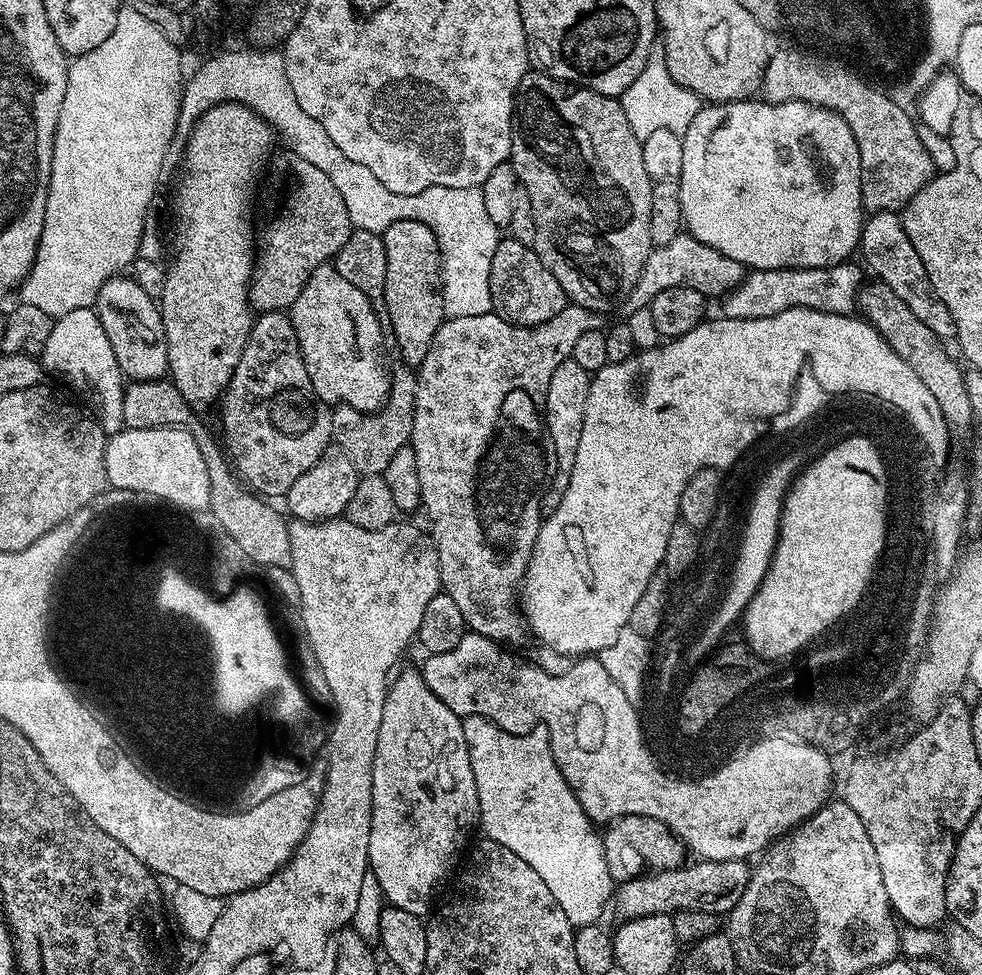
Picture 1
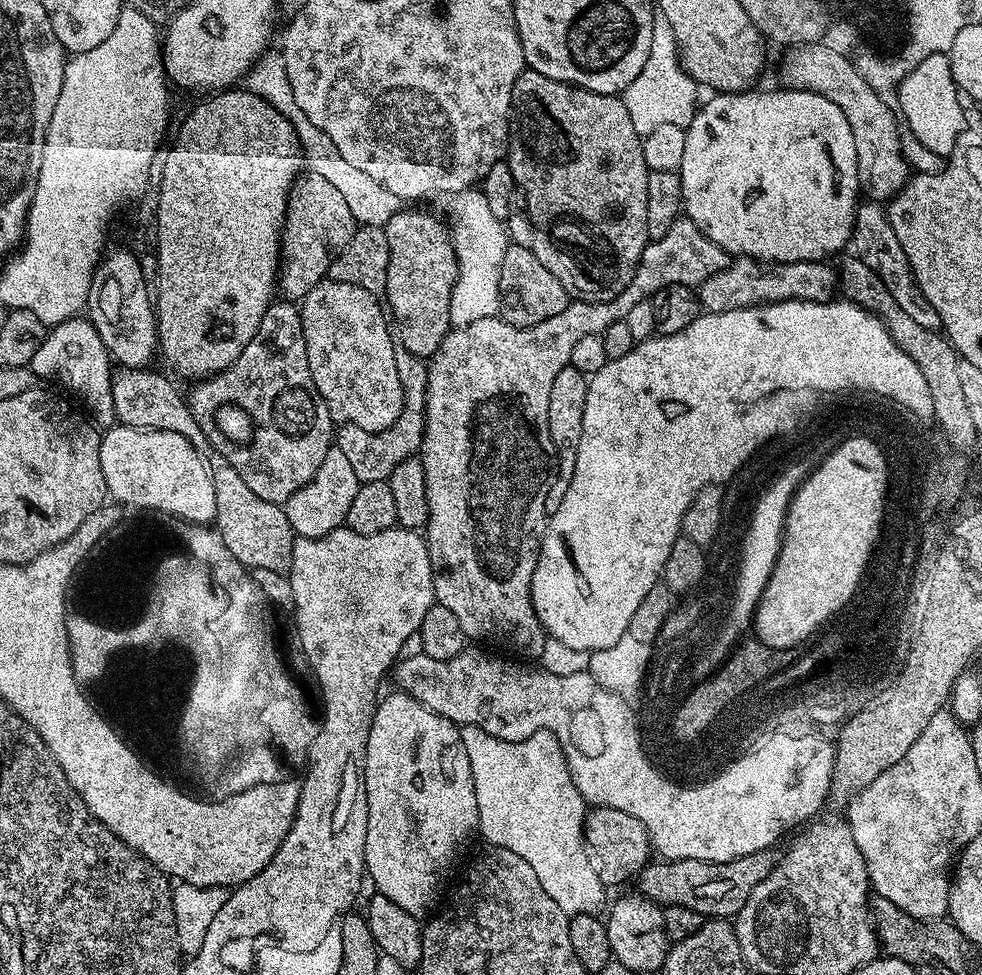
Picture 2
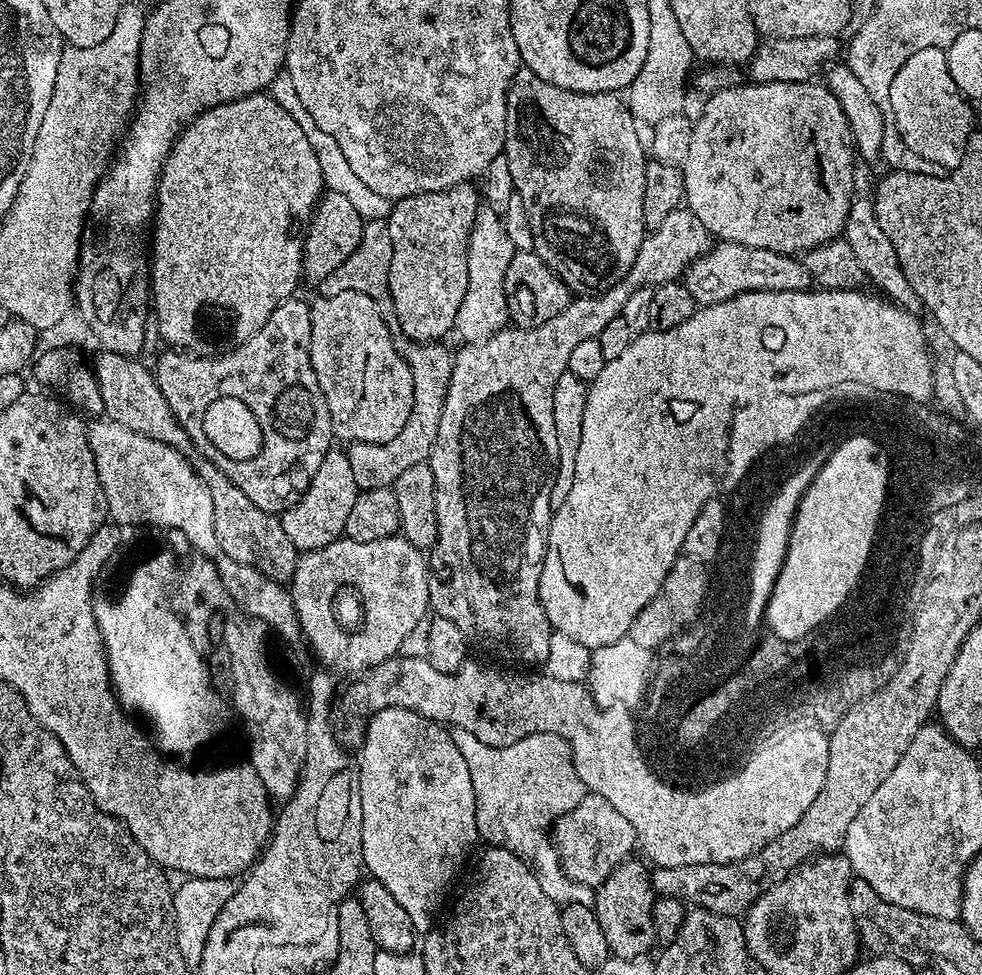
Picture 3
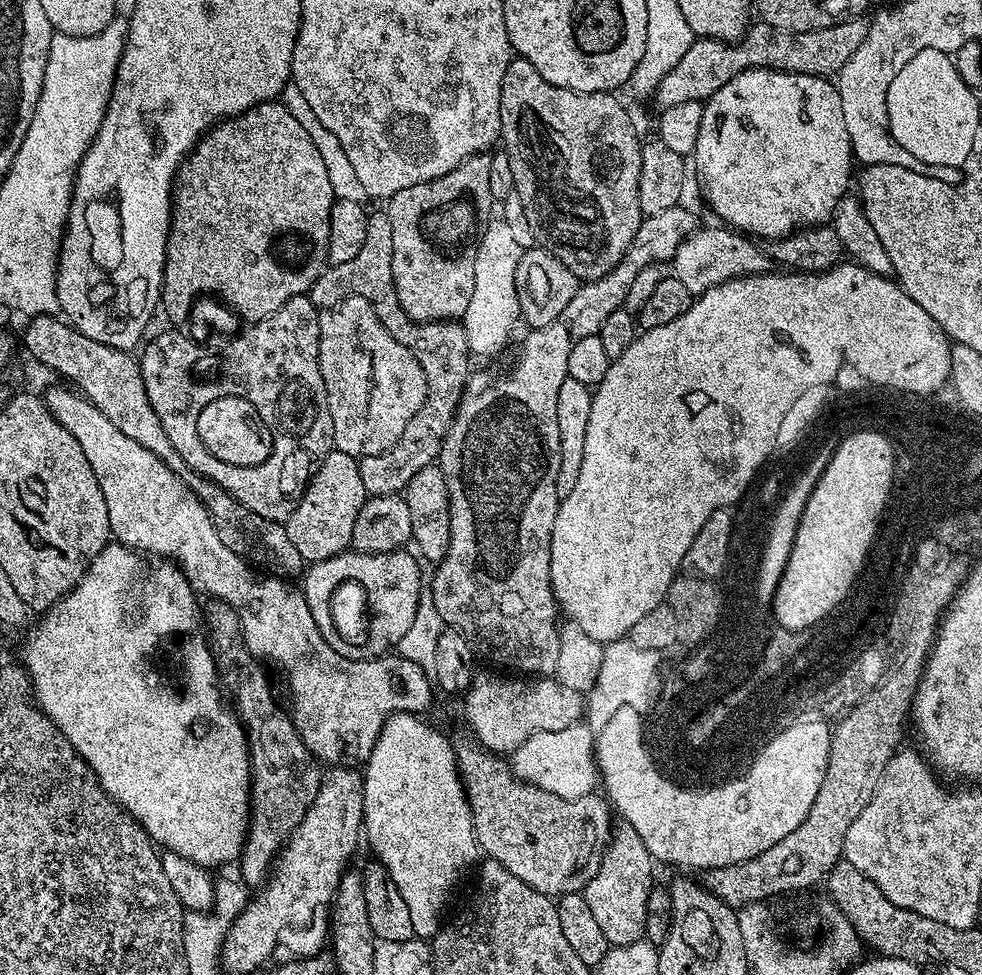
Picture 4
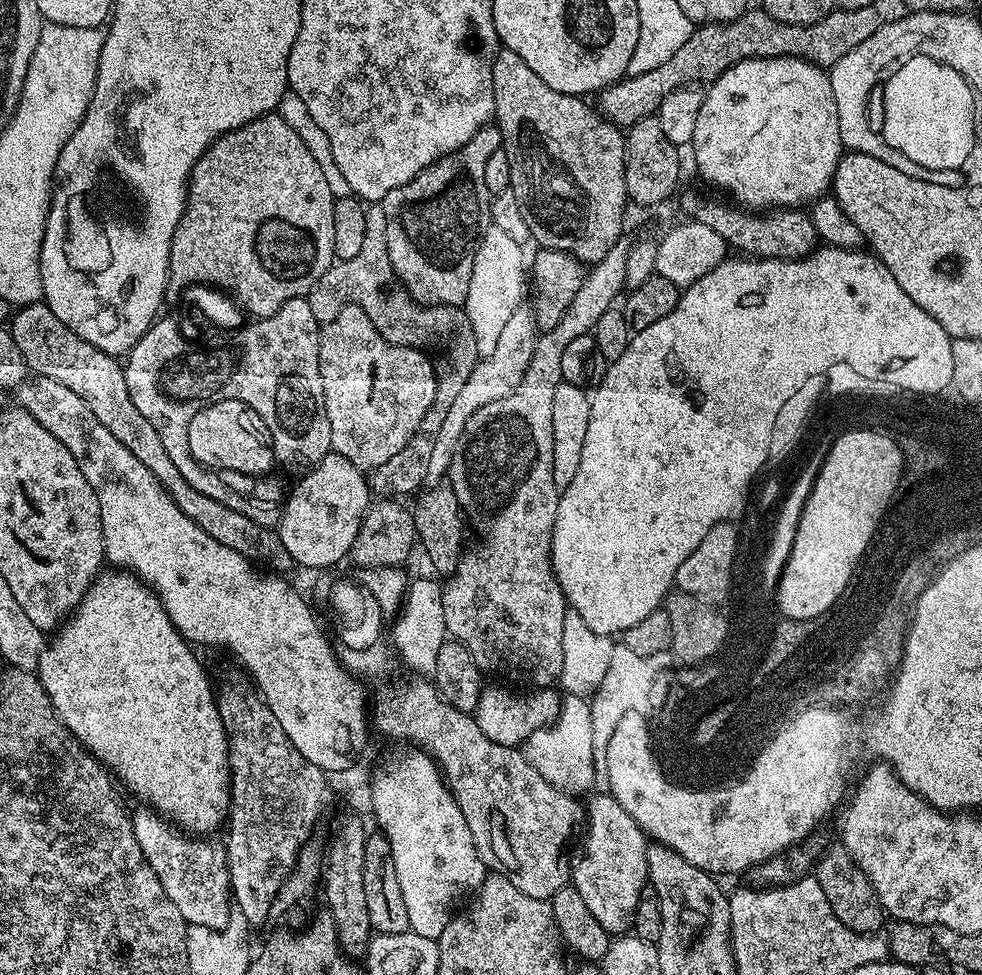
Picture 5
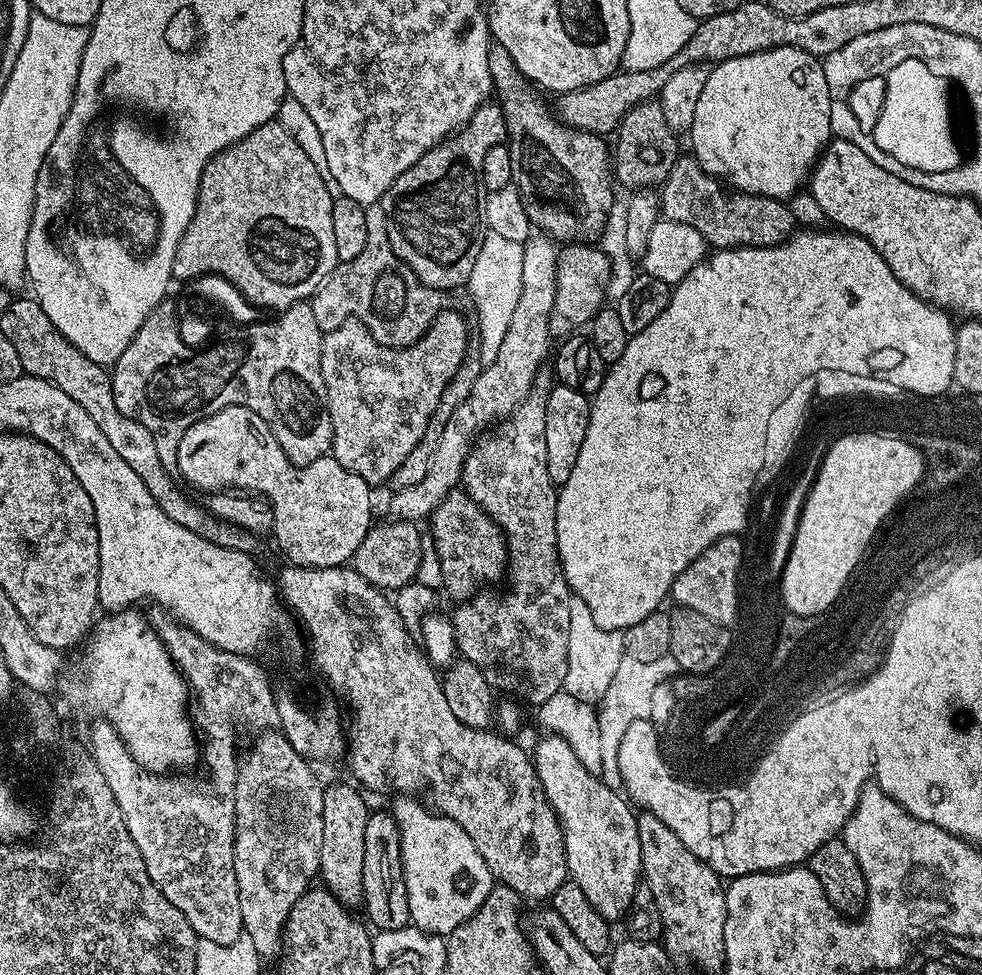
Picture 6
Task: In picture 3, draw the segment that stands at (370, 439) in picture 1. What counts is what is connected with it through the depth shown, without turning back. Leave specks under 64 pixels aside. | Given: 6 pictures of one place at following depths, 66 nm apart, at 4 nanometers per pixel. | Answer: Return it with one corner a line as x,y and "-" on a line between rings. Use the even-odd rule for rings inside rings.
405,339
402,344
402,355
414,374
414,406
402,434
390,438
390,442
351,441
346,451
354,473
354,482
361,492
375,488
391,488
396,480
410,466
425,463
432,454
434,438
438,438
438,422
442,418
442,406
446,402
446,390
450,386
453,353
448,353
447,343
429,342
418,344

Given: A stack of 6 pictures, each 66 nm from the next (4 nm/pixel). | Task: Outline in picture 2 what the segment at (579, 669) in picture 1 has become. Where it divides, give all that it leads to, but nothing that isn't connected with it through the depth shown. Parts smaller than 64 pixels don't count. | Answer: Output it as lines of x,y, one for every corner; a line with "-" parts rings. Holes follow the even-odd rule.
476,646
465,647
463,652
449,660
415,655
405,655
395,665
395,687
399,691
413,696
454,725
478,726
490,736
523,733
524,724
529,733
552,731
561,744
574,786
583,794
585,801
592,806
634,814
634,818
638,818
638,822
642,822
647,830
651,847
655,851
657,848
665,860
726,862
772,848
775,840
782,839
791,828
799,829
805,822
811,821
817,815
815,812
828,800
836,749
827,752
830,746
819,744
820,740
788,740
788,736
776,736
776,740
772,740
772,744
764,744
756,756
740,760
740,764
736,764
728,776
720,776
716,784
708,784
708,788
696,788
696,792
684,792
684,788
672,788
672,784
664,784
664,780
660,780
652,768
648,768
647,762
640,757
640,747
634,743
631,719
627,716
627,702
609,696
609,691
594,679
591,672
559,676
536,666
523,668
520,665
523,663
513,662
503,655

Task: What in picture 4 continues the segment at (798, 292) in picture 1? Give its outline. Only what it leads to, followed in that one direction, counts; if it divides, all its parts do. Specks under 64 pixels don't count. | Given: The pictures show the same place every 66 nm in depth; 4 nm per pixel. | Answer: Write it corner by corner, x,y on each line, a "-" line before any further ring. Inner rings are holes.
727,226
716,227
720,228
697,227
680,243
670,261
671,275
676,276
693,297
701,296
706,290
739,276
765,275
774,264
771,255
765,249
763,252
755,239

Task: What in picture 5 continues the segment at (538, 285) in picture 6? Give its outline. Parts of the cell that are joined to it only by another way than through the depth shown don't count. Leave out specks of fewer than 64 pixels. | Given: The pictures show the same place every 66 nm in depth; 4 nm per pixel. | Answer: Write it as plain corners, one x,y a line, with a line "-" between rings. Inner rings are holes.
522,302
518,310
510,314
502,334
498,334
498,343
494,345
494,351
486,357
477,359
470,378
466,378
462,390
458,390
458,398
450,402
450,410
446,410
446,418
442,418
442,426
432,436
428,470
433,477
440,478
447,473
450,458
454,454
454,446
458,444
458,438
464,433
468,419
482,406
511,396
517,386
524,381
526,370
536,353
537,339
536,313
527,303

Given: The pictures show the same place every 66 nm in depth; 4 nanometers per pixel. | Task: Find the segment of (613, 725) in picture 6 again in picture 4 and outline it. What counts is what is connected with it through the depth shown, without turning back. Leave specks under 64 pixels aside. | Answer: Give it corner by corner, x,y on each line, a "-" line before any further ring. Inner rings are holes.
615,640
607,641
604,644
604,653
602,654
602,666
598,669
598,678
594,686
586,693
586,723
593,733
600,732
610,718
614,718
616,708
622,704
641,705
647,709
653,701
654,689
657,687
658,680
654,676
656,672
656,656
652,652
643,652
633,648
631,644
618,644

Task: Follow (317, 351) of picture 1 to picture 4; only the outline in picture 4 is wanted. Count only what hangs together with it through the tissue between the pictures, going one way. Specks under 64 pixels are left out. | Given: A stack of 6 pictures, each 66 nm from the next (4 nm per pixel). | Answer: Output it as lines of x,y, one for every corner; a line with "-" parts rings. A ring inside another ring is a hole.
347,296
334,307
320,313
318,362
322,382
326,386
326,402
332,419
332,443
335,451
354,457
373,456
394,446
402,438
406,425
426,402
428,387
422,374
421,357
405,346
401,337
390,334
374,314
374,306
366,298

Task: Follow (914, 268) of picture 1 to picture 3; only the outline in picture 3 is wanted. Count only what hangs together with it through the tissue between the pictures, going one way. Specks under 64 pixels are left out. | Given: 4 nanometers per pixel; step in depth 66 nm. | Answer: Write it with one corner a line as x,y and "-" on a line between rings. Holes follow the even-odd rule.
855,197
851,204
850,214
844,223
843,239
850,243
850,248
857,255
858,262
862,265
865,277
877,287
887,299
904,308
907,312
921,313
923,304
914,288
906,278
905,271
902,270
901,262
898,260
898,252
894,244
887,237
882,226
878,224
876,216
875,201
871,198

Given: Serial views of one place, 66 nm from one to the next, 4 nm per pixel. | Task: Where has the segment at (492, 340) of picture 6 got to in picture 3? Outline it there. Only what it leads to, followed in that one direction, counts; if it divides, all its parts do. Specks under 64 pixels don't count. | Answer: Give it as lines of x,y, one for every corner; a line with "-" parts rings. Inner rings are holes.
487,206
481,207
468,239
468,289
466,298
462,298
462,306
458,306
454,329
455,335
461,336
461,341
486,340
509,323
506,266
510,266
513,251
501,213

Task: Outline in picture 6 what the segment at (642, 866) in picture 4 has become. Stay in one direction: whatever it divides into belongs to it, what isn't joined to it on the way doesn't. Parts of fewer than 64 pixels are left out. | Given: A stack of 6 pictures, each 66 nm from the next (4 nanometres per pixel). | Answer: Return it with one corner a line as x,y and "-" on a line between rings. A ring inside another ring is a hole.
542,736
531,757
542,790
564,835
569,877
582,886
590,906
594,906
604,920
623,921
632,911
636,890
642,884
642,846
638,842
637,813
617,789
606,786
599,775
586,768
563,737

